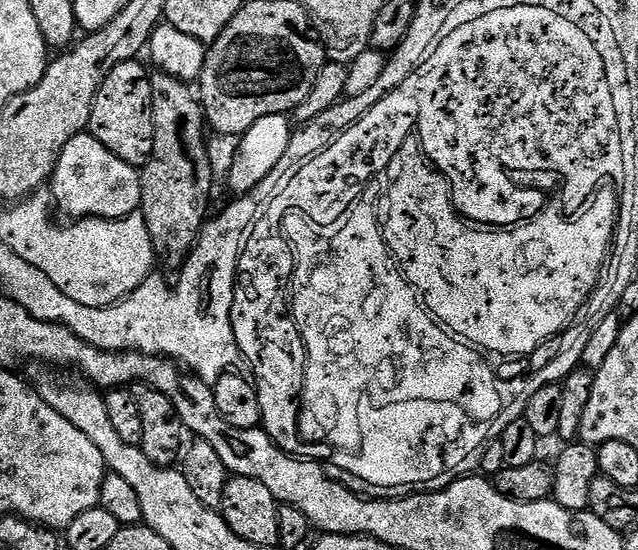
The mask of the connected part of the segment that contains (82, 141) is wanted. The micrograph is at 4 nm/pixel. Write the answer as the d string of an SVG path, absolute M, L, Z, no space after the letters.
M90 134L74 135L60 153L54 173L48 180L48 191L54 194L52 203L71 220L123 219L142 205L142 177L139 168L120 161L116 153L104 149Z

